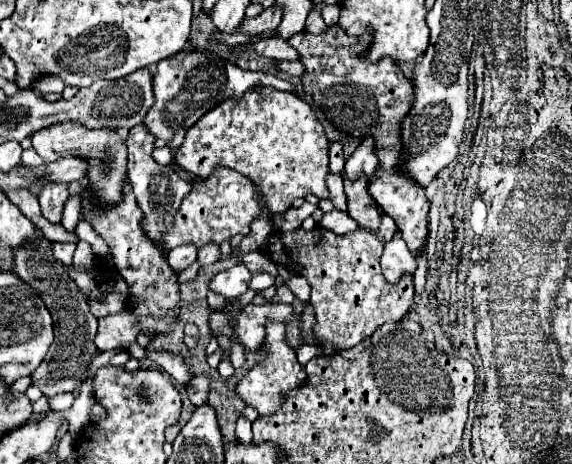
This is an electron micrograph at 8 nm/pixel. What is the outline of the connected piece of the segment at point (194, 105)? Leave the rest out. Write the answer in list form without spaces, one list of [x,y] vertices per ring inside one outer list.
[[[194,49],[194,51],[178,51],[176,55],[162,59],[154,73],[154,95],[156,103],[152,107],[152,113],[144,119],[144,125],[166,143],[172,141],[174,131],[184,127],[192,127],[204,113],[214,109],[218,103],[222,103],[228,97],[242,97],[250,87],[256,85],[270,85],[276,89],[292,91],[294,85],[288,81],[262,71],[244,71],[236,63],[222,59],[218,53],[210,49]]]

